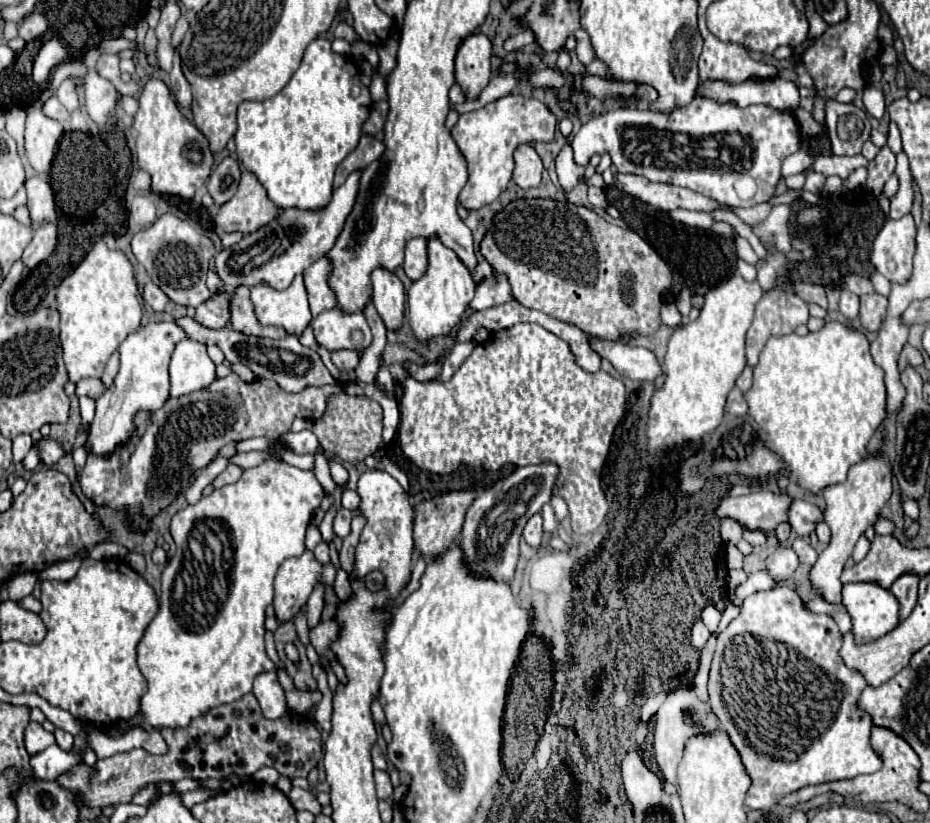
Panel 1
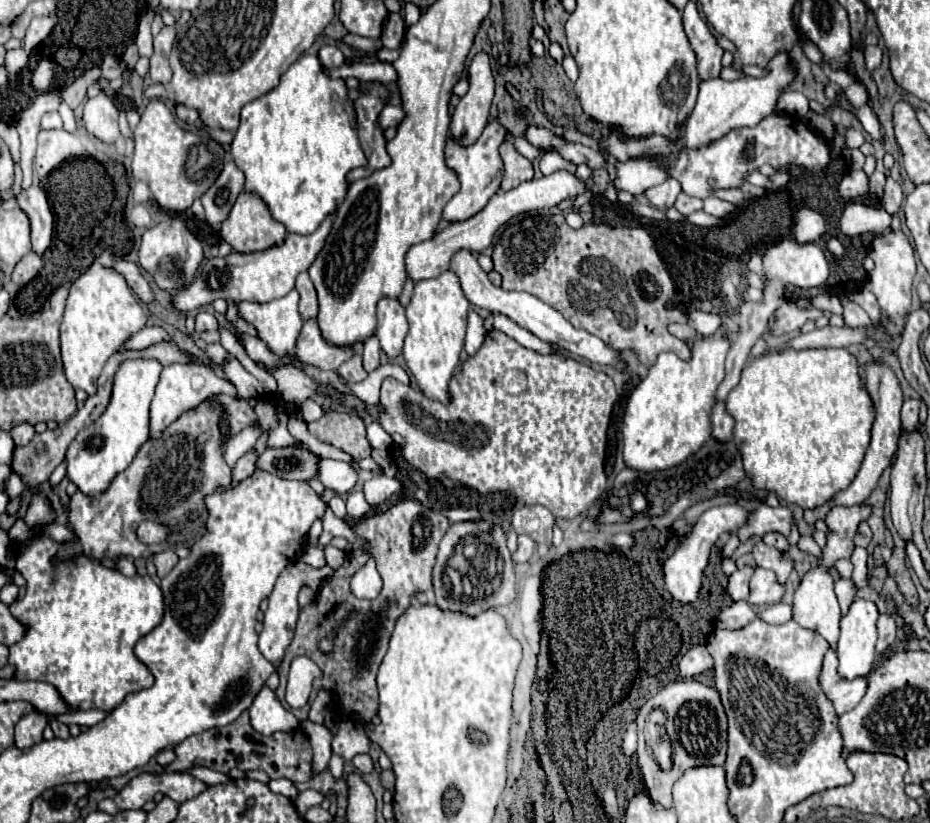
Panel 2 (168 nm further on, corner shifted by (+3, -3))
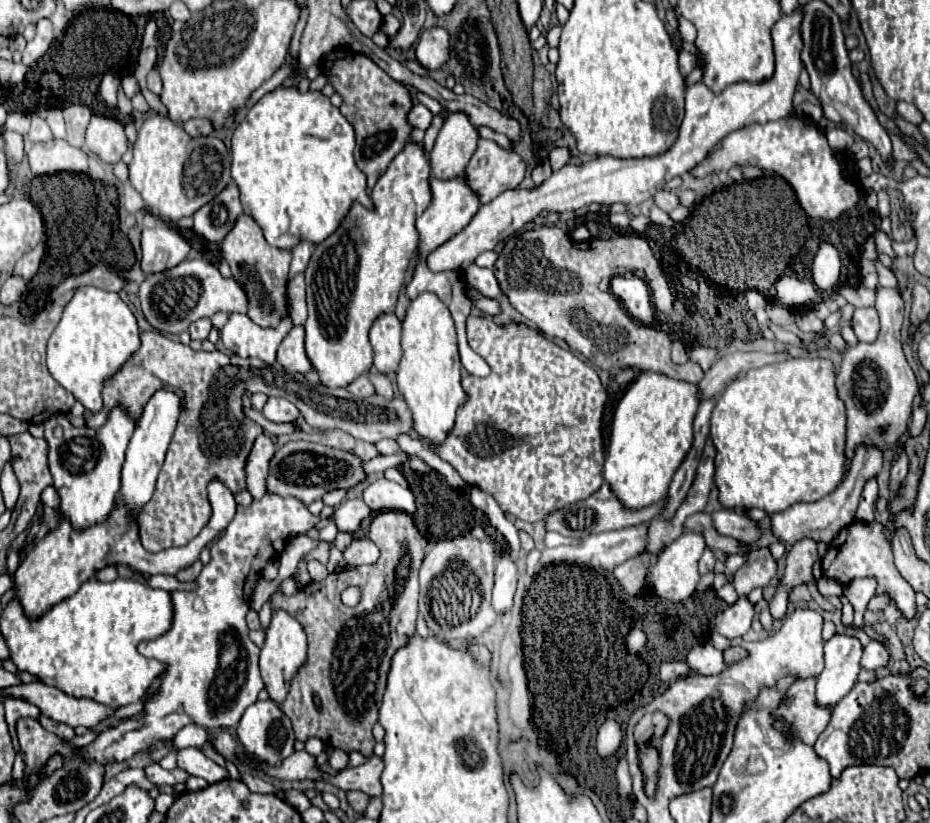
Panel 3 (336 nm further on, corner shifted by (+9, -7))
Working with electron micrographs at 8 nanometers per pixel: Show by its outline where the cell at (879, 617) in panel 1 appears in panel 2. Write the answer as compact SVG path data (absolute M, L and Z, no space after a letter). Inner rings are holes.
M853 600L849 612L841 620L841 636L837 644L837 656L839 656L839 674L845 680L853 680L857 676L865 676L873 670L873 662L877 656L875 644L877 644L877 620L879 610L875 602L871 600Z

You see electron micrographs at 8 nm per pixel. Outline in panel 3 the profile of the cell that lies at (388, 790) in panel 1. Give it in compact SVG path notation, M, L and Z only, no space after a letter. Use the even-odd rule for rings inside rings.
M327 746L327 752L329 752L329 766L333 770L343 770L349 762L349 756L341 750L341 748L329 748Z

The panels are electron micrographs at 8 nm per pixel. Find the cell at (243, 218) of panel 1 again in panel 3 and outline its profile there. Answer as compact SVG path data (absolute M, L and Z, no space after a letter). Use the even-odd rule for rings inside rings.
M247 214L239 216L235 228L221 242L221 252L231 266L233 278L245 288L245 294L249 296L247 316L261 328L277 328L277 324L289 316L287 276L289 276L291 254L287 250L269 246L257 222Z

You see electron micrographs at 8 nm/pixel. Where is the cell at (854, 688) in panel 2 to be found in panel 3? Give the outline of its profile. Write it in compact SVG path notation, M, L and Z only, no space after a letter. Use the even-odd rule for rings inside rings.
M809 678L809 680L797 680L797 682L793 682L787 688L787 692L785 692L783 700L779 702L779 706L777 706L777 710L775 710L773 716L775 716L773 728L777 732L781 732L785 736L785 740L801 740L803 744L813 746L815 740L817 740L817 736L829 724L831 710L815 706L815 678Z

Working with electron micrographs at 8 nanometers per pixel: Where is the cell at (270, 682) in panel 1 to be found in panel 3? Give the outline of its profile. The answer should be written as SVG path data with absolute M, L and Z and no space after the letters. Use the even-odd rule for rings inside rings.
M273 700L255 702L245 710L237 726L237 740L241 742L247 754L251 754L257 762L269 764L269 766L281 764L285 756L291 756L295 752L295 734L291 730L291 722Z

